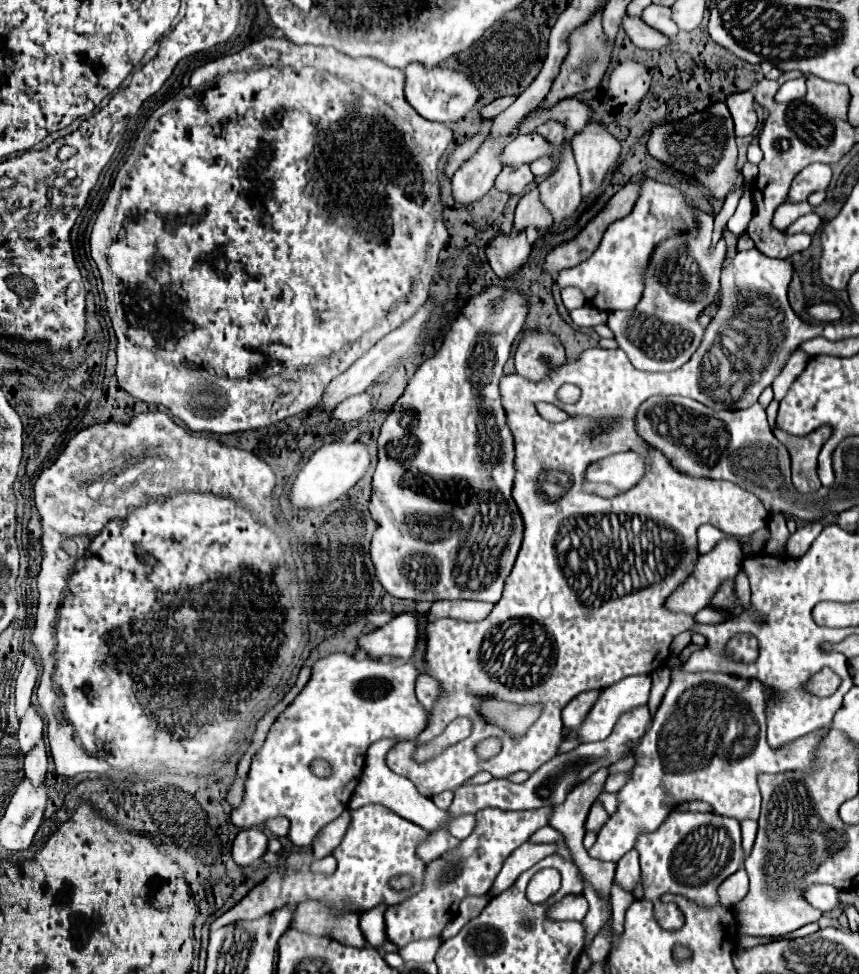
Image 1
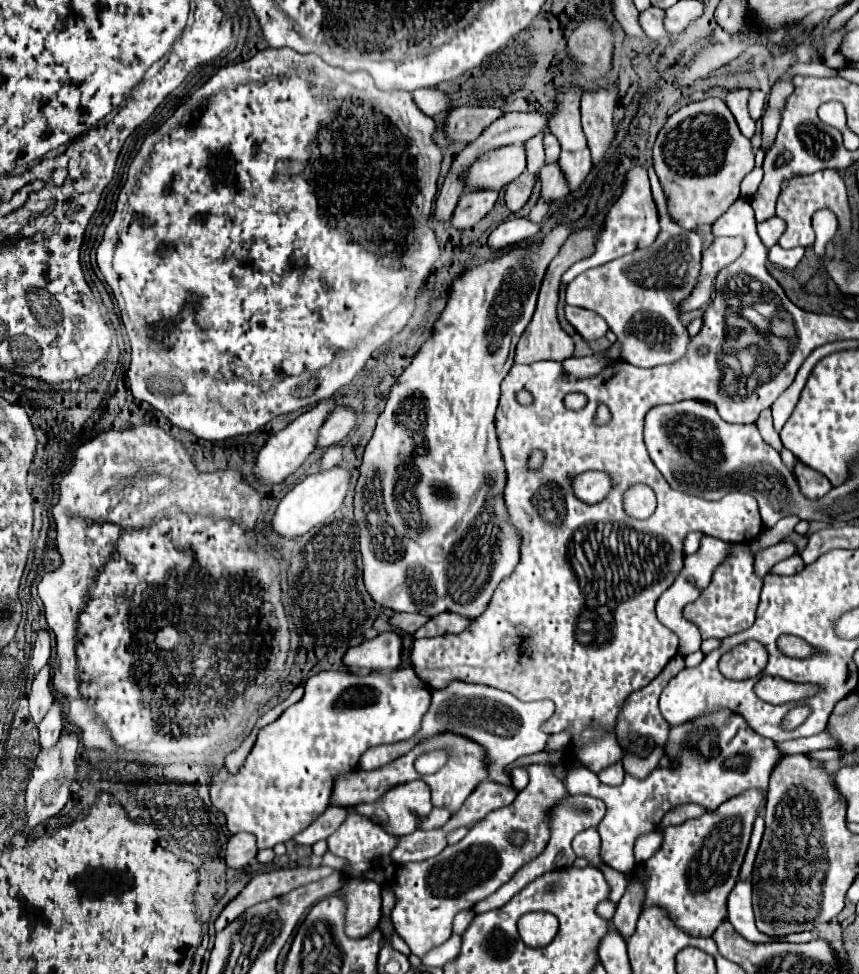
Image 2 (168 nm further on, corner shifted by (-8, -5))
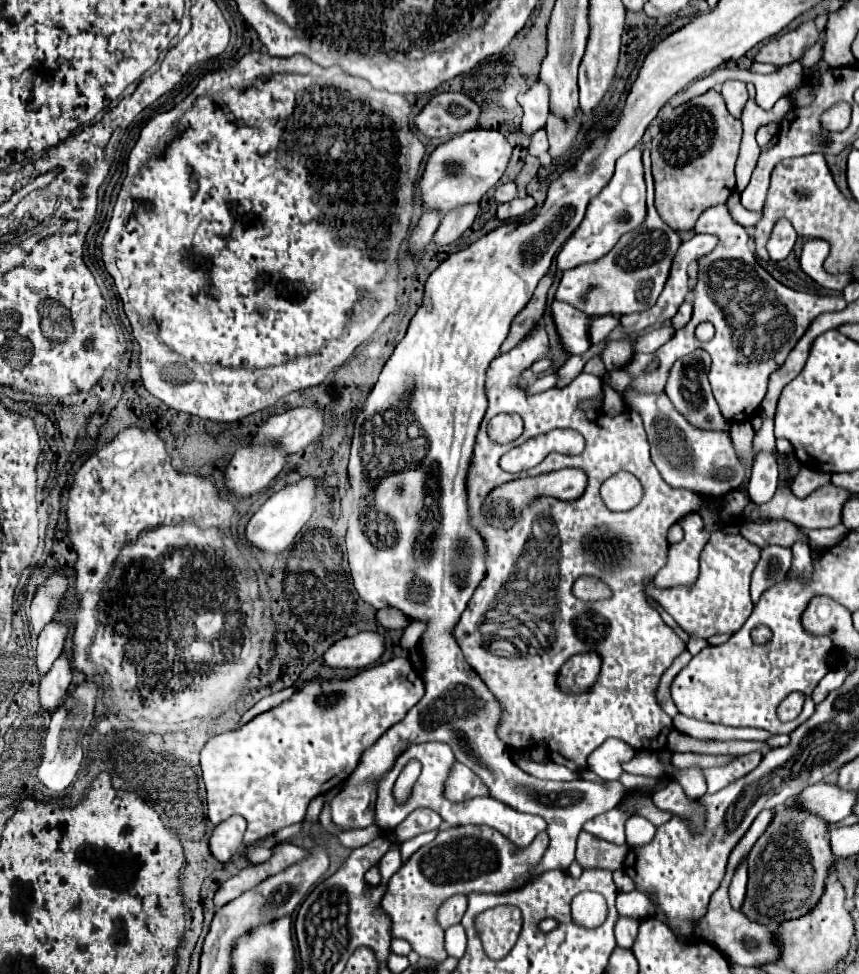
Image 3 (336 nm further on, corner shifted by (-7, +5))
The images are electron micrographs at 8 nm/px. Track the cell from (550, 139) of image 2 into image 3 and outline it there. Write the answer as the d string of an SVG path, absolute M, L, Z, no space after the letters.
M537 130L533 136L531 136L531 144L529 144L529 154L531 156L541 156L549 150L549 144L547 144L547 134L545 130Z

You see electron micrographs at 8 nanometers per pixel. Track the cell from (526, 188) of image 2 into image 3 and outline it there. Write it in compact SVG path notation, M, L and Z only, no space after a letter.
M515 182L501 184L501 186L497 186L497 190L495 190L495 200L497 200L497 202L511 202L515 196L517 196Z

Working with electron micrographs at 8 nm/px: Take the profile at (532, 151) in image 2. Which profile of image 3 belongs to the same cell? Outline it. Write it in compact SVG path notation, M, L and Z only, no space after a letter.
M541 78L521 96L521 106L525 112L521 130L523 134L531 136L533 132L545 126L549 114L549 92L547 92L547 84L543 84Z

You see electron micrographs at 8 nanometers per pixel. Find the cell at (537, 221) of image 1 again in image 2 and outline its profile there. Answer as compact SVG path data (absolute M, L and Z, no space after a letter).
M548 164L540 172L540 182L542 182L542 192L540 200L552 204L568 196L568 186L564 184L564 176L560 176L558 164Z

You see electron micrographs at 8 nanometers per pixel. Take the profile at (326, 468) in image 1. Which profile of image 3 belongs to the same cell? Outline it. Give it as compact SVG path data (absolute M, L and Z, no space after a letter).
M303 478L297 484L285 486L277 494L273 494L249 520L245 528L247 542L269 554L281 554L283 550L287 550L293 544L297 532L303 528L303 524L311 518L311 498L315 496L317 486L319 486L319 480Z

